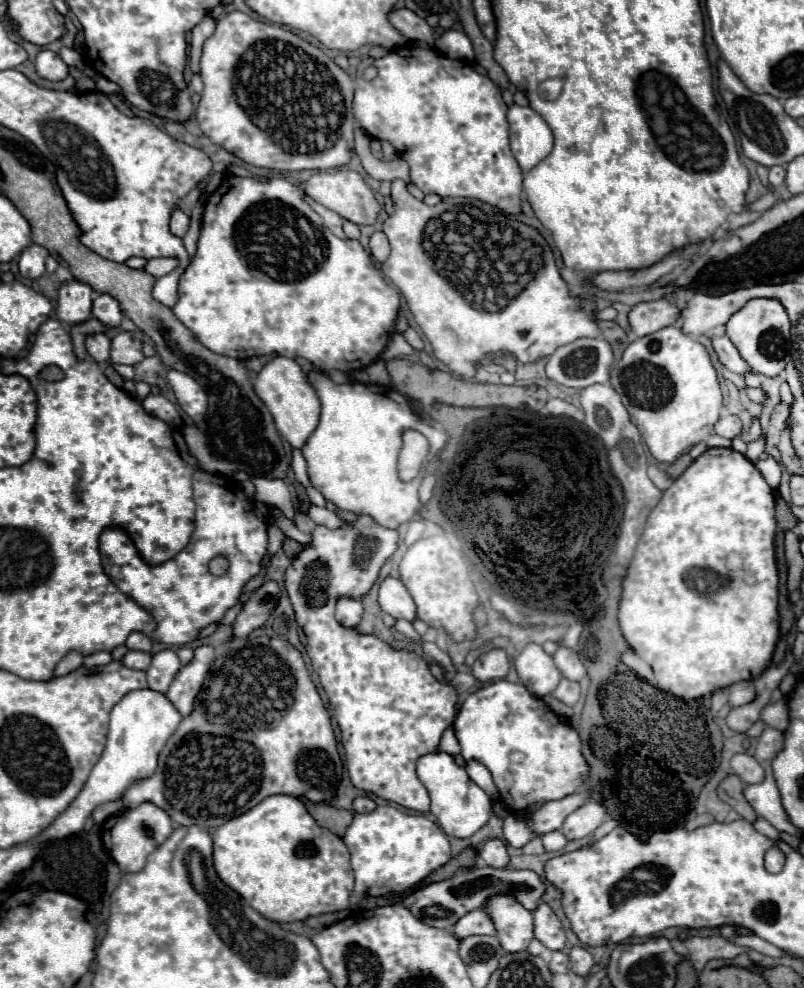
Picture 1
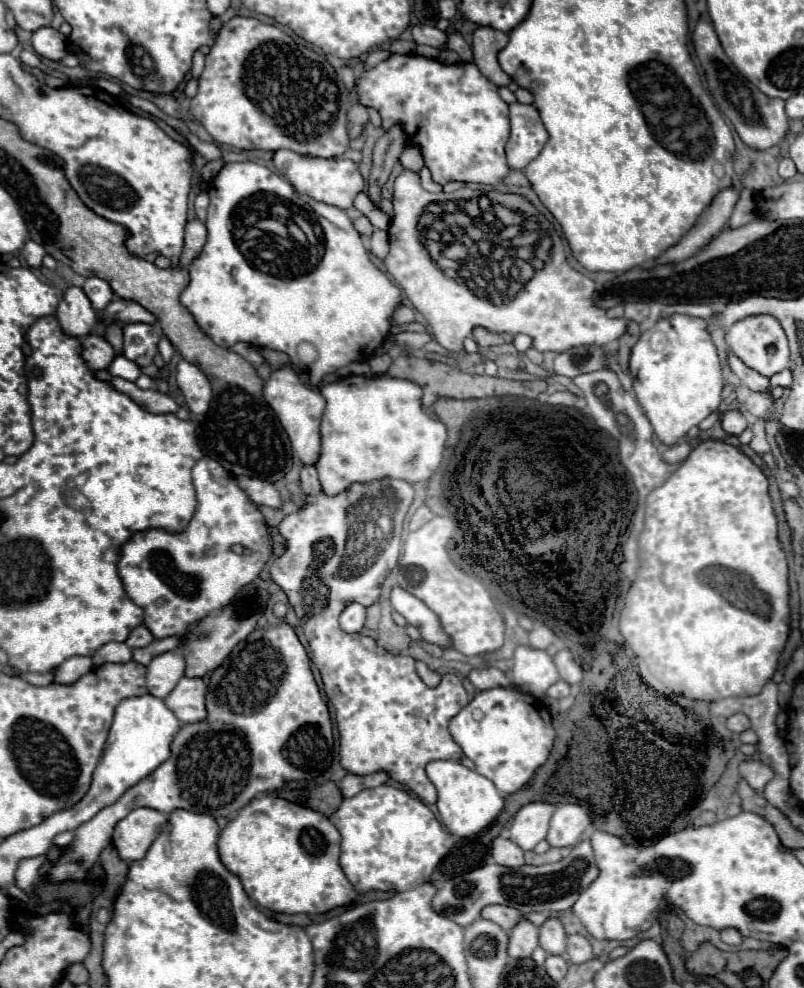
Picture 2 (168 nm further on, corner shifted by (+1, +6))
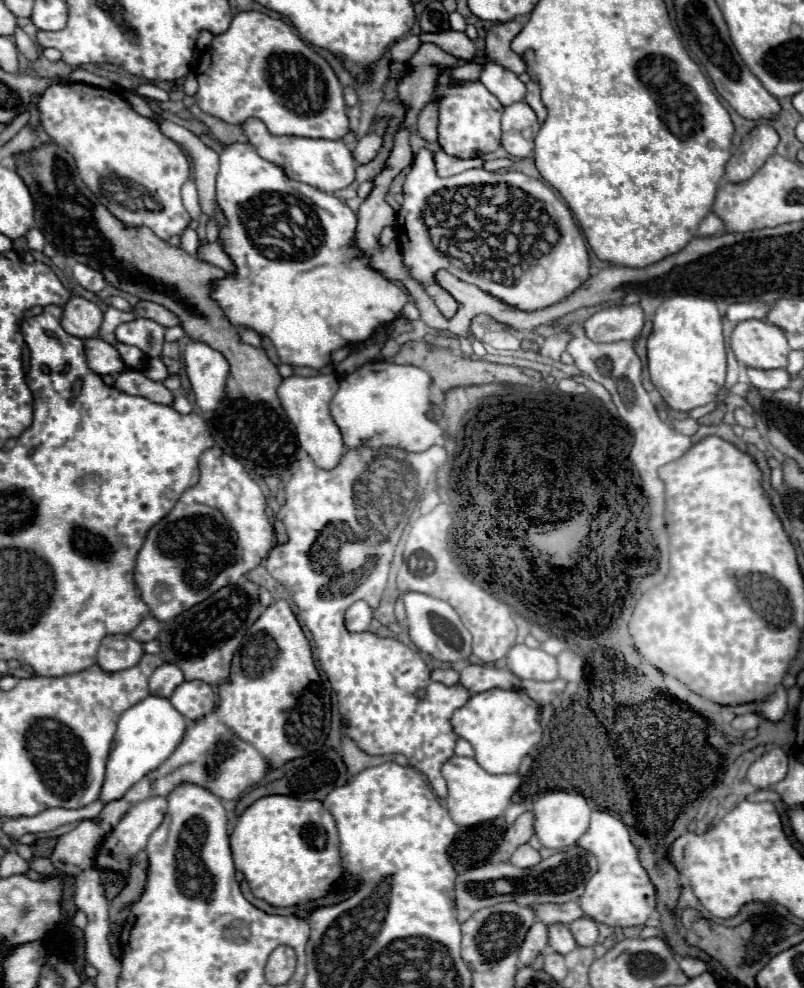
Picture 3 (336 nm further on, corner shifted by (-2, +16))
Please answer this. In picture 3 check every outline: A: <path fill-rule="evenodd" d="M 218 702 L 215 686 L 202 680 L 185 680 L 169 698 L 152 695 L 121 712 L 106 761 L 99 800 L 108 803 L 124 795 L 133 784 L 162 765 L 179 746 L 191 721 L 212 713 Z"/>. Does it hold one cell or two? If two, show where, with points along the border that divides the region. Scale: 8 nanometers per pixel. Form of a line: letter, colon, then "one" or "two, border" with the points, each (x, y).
A: two, border (169, 698), (171, 705), (190, 721)

